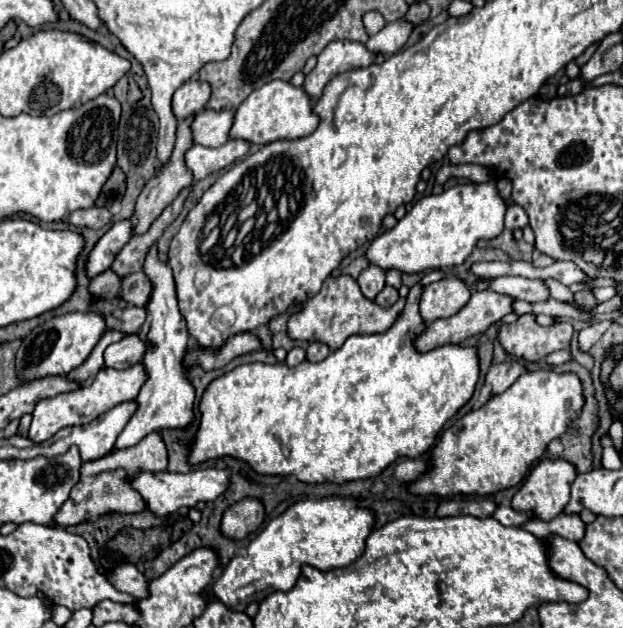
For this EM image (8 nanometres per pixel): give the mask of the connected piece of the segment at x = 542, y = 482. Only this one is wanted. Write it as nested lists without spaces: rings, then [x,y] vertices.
[[[542,459],[512,499],[514,509],[536,509],[536,517],[550,521],[568,503],[570,485],[578,471],[564,459]]]

